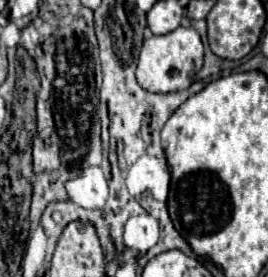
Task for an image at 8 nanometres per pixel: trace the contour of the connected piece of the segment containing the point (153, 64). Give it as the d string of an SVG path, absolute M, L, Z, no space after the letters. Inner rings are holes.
M190 26L190 28L176 28L170 34L164 36L152 36L144 40L144 46L140 50L140 60L138 60L138 70L136 78L138 84L148 90L148 92L178 92L186 90L196 74L202 68L202 58L204 58L204 46L200 40L200 34Z

